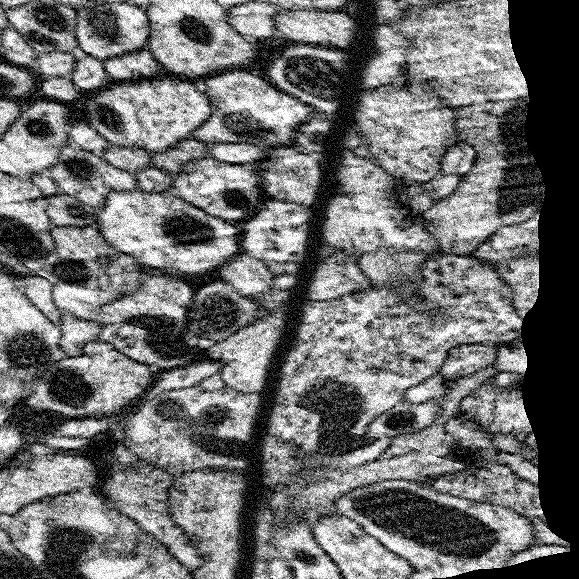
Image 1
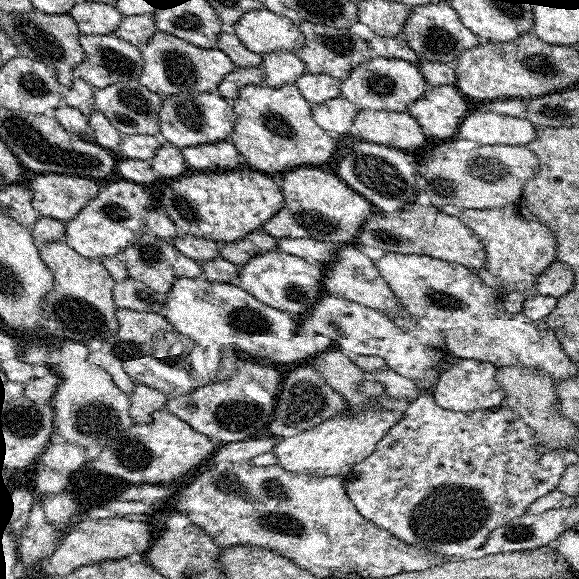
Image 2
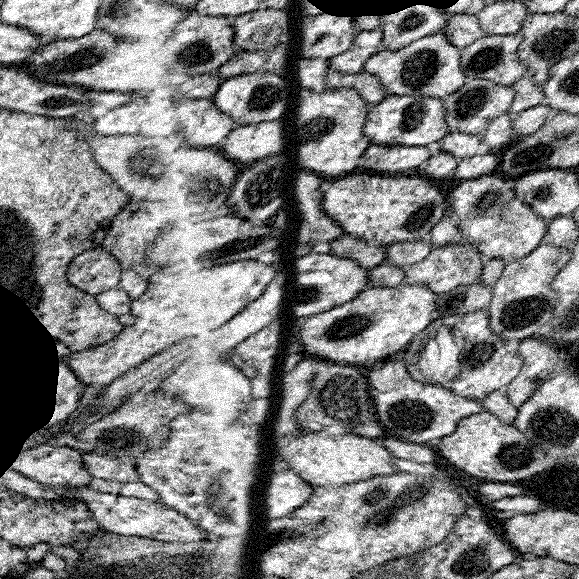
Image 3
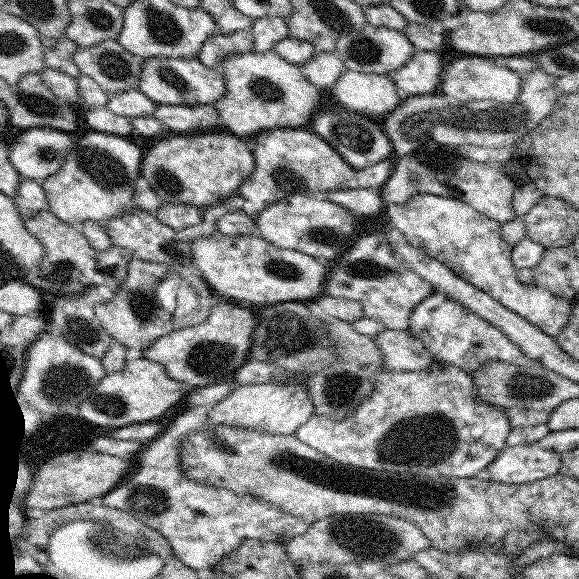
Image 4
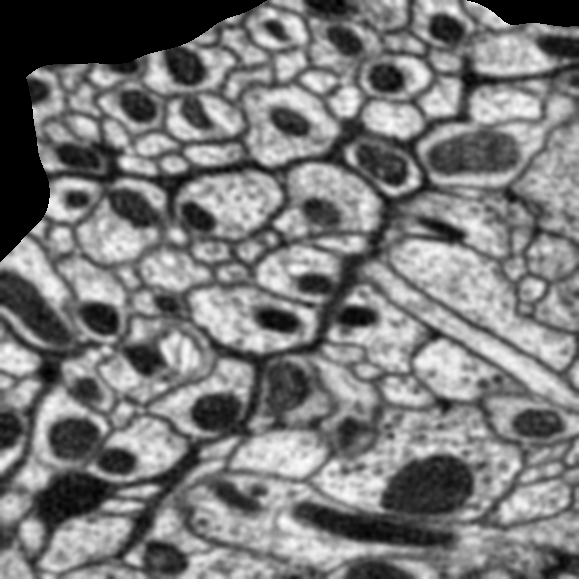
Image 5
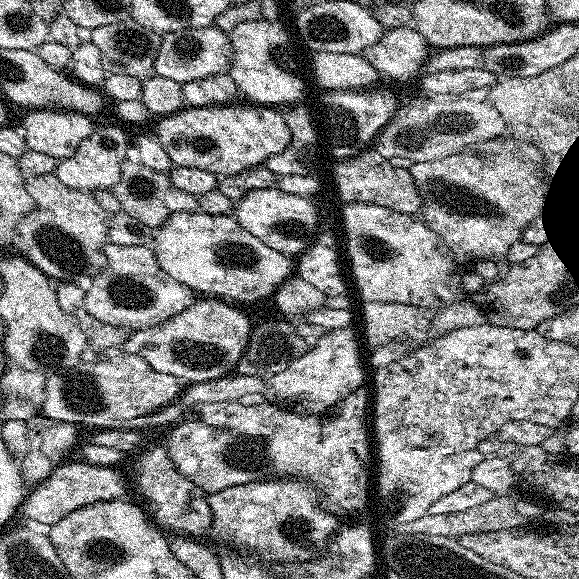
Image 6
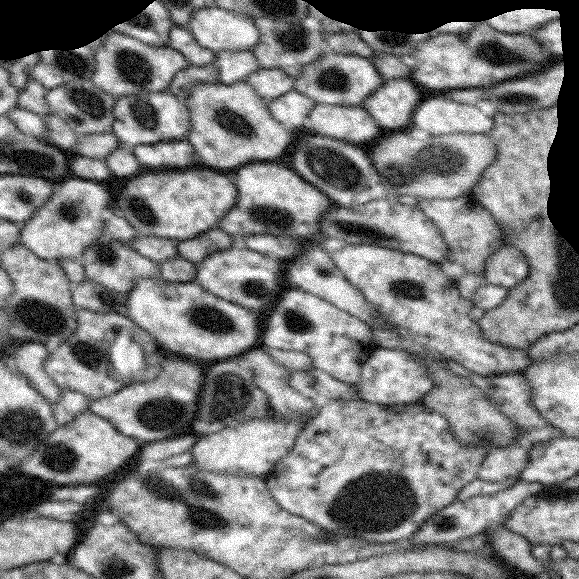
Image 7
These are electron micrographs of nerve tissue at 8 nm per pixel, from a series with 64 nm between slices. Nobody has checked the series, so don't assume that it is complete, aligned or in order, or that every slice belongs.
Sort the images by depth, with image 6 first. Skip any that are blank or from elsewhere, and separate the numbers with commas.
6, 1, 2, 7, 3, 5, 4

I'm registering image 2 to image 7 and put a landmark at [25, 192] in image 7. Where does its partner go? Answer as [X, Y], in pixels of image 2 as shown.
[70, 191]

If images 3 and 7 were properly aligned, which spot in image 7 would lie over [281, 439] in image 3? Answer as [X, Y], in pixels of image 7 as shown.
[283, 432]

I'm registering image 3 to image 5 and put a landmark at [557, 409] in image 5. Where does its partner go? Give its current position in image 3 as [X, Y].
[102, 425]

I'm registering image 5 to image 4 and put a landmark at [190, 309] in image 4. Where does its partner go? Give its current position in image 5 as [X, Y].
[192, 363]

